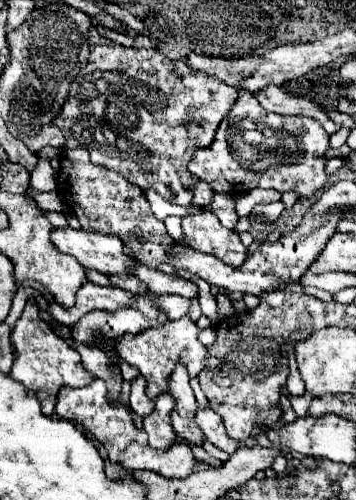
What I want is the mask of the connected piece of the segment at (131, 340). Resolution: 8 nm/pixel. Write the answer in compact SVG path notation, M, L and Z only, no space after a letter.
M188 316L180 318L180 320L166 320L160 328L148 328L146 332L140 332L140 336L122 336L122 340L118 340L118 344L114 344L114 352L128 364L136 366L140 370L140 374L146 378L148 382L148 396L156 398L162 390L166 392L168 388L168 376L174 368L176 362L182 362L184 366L188 366L188 374L194 378L198 376L198 372L202 368L210 368L221 366L221 362L209 356L208 349L204 344L198 342L196 338L196 324L190 322Z

